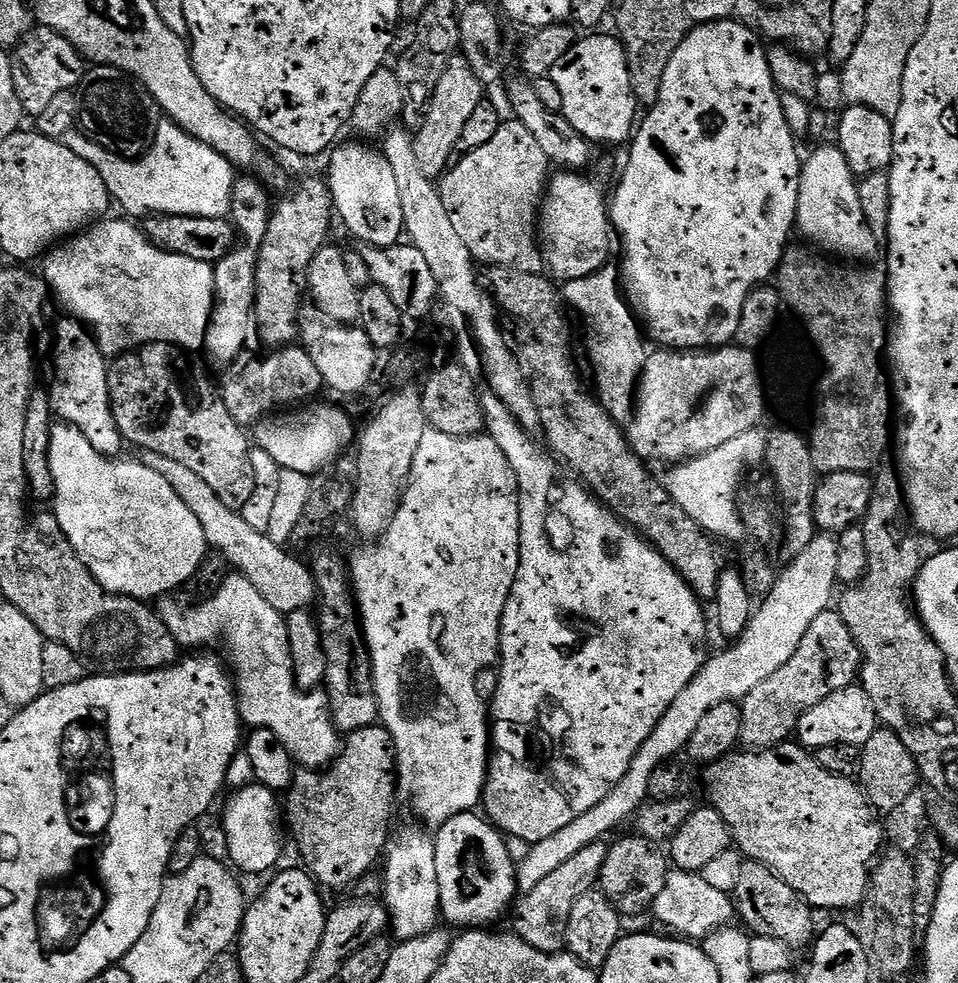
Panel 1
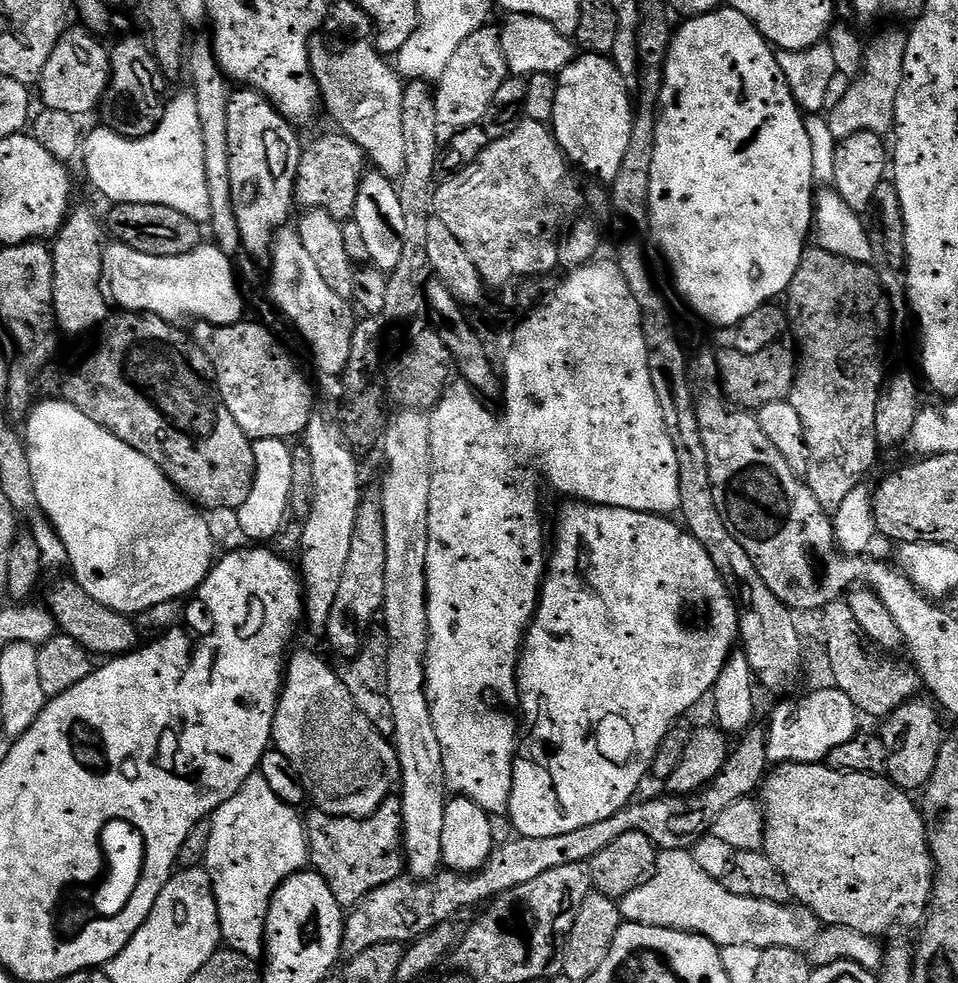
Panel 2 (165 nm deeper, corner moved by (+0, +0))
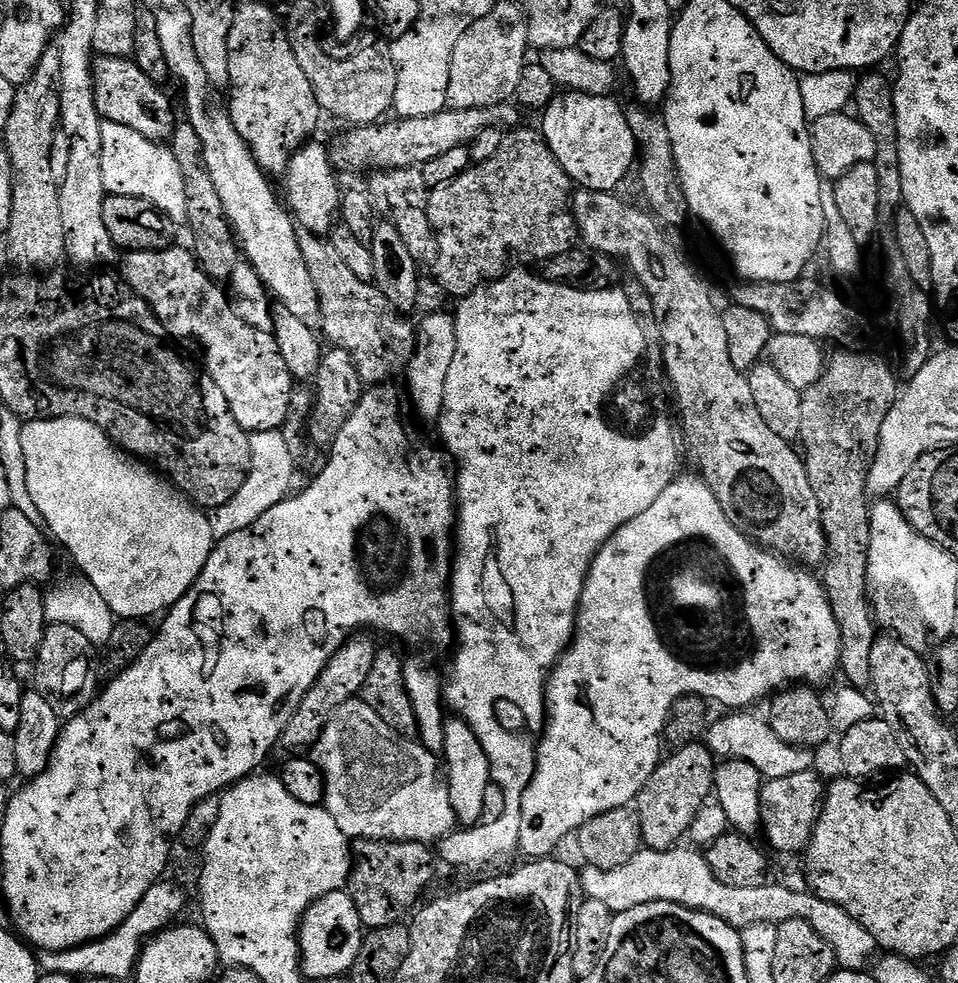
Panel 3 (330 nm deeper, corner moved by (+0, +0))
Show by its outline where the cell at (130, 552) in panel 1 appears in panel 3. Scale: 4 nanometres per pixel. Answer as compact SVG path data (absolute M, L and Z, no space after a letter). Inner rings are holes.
M58 418L57 420L29 420L21 430L22 454L25 456L25 486L29 490L29 498L37 507L39 519L48 523L48 528L60 539L60 544L72 555L72 560L81 568L83 579L102 594L106 606L118 618L125 620L144 620L155 612L167 613L172 605L191 590L192 584L200 576L206 566L214 547L212 521L187 496L181 494L163 475L157 474L147 463L133 458L129 453L119 449L94 422L86 422L82 418Z

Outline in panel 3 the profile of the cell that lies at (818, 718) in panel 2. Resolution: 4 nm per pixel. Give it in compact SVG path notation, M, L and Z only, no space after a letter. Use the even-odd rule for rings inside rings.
M724 714L716 725L713 723L707 729L706 747L713 757L731 758L733 760L745 760L750 762L760 771L761 777L773 780L774 778L786 778L790 774L809 771L813 767L809 753L802 748L795 748L792 744L782 742L778 734L768 729L767 723L756 716L744 716L748 714Z

